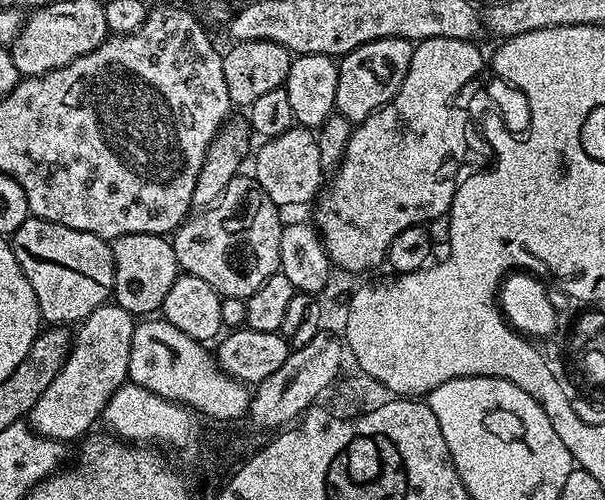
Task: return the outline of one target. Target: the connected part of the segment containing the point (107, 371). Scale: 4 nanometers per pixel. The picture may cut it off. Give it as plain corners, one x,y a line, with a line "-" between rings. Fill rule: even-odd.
106,304
95,308
95,312
91,312
91,316
87,316
85,321
76,327
77,338
75,334
75,341
65,355
63,368
59,368
59,376
55,376
55,380
51,380
51,388
47,388
47,392
43,392
43,396
39,396
35,408
31,408
31,412
27,416
28,425
45,438
55,438
66,444
72,443
72,438
84,439
96,427
93,426
96,422
98,425
111,396
115,396
119,387
126,385
129,377
131,336
134,325
134,315
129,314
121,306

